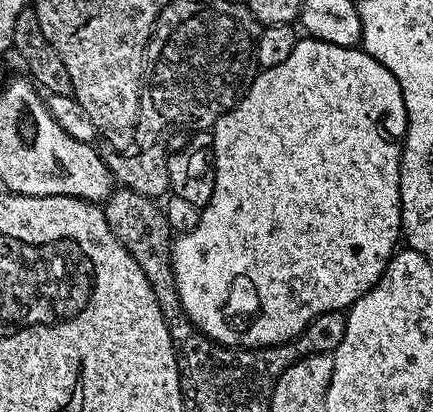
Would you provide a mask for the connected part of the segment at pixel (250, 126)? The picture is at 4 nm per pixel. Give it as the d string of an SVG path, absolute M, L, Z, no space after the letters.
M303 36L285 64L277 64L268 70L260 69L258 73L256 78L254 75L250 79L234 108L220 116L210 131L209 141L215 151L215 183L211 203L200 209L197 228L178 235L171 248L171 267L187 319L206 338L232 348L280 346L282 342L296 338L317 316L334 310L346 311L379 283L380 276L391 263L391 255L400 245L403 225L399 205L399 165L407 137L407 109L401 96L401 84L397 84L393 72L361 48L338 46Z

